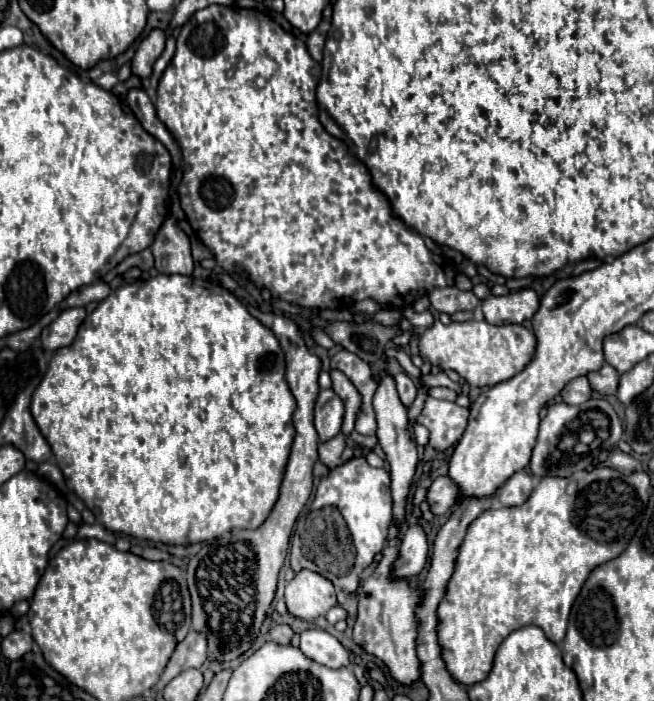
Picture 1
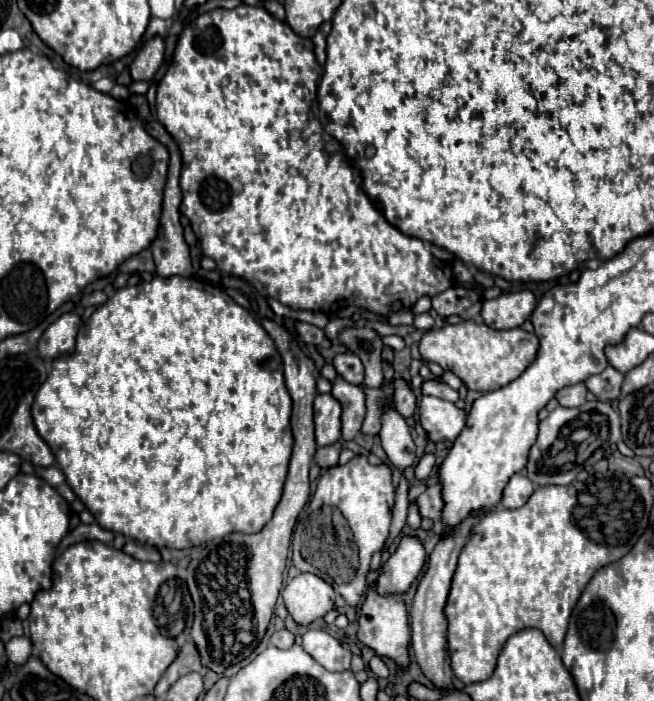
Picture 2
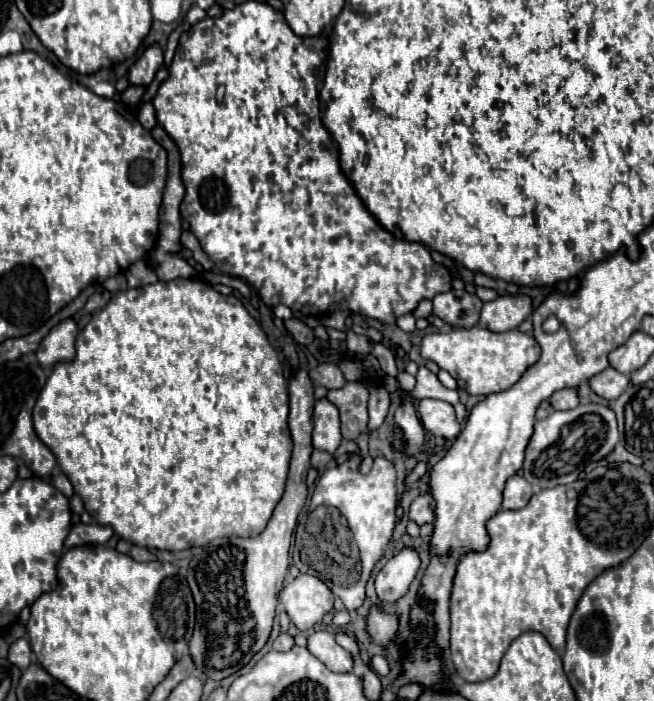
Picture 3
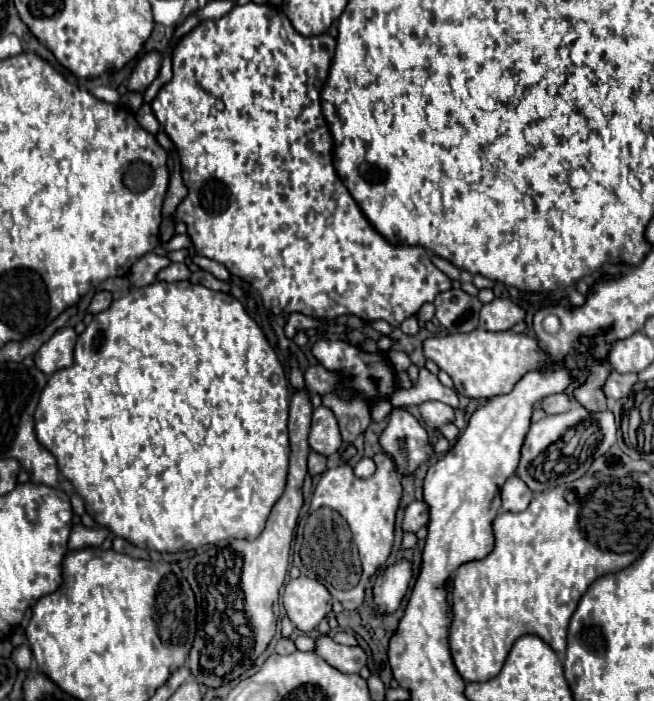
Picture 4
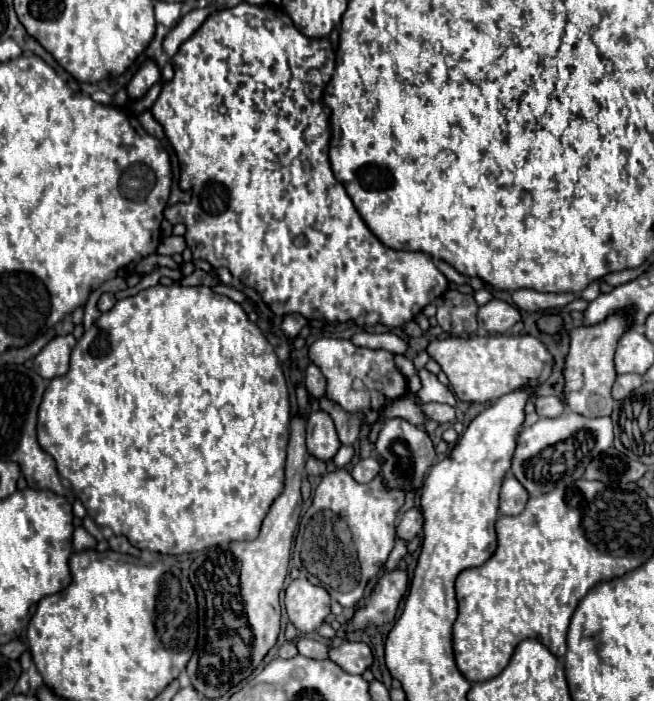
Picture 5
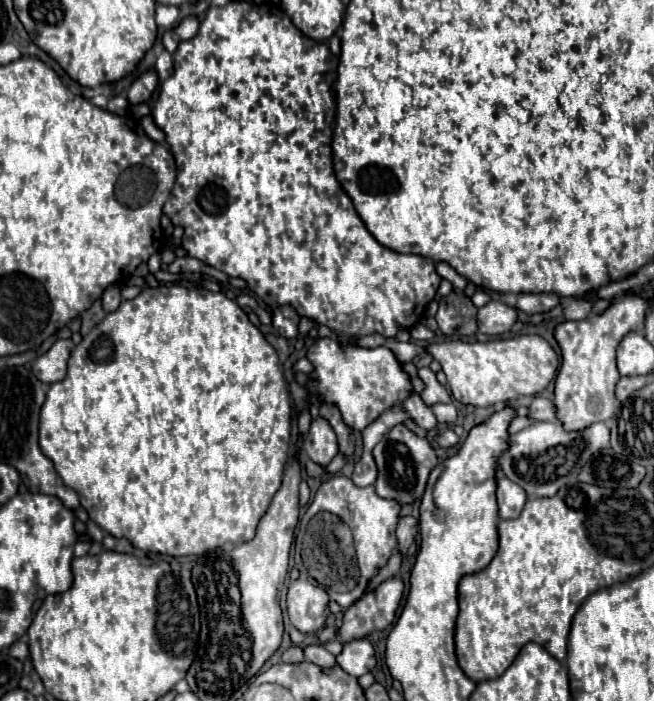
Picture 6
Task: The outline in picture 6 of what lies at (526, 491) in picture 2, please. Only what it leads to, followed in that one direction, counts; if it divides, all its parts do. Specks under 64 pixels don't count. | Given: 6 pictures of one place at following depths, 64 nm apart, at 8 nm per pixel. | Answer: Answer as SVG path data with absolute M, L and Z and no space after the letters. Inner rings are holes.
M504 476L496 478L496 500L498 500L498 512L502 520L508 518L518 518L518 514L522 512L524 504L526 504L526 492L510 482Z

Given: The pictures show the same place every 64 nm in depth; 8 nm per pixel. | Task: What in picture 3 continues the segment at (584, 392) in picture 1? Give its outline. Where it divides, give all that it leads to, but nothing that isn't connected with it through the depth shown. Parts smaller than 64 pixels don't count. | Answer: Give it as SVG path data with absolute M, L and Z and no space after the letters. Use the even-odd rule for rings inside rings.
M566 388L566 390L558 390L548 402L550 402L552 410L570 410L570 408L578 406L578 396L572 388Z

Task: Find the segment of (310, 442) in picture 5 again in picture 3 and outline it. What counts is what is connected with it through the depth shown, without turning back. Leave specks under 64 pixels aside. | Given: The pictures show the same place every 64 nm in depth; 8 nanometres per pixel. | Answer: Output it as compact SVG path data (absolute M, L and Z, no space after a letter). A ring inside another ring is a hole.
M326 398L316 402L314 408L314 432L312 432L312 446L316 450L324 452L336 452L340 446L342 436L340 436L340 420L338 420L338 410L326 402Z

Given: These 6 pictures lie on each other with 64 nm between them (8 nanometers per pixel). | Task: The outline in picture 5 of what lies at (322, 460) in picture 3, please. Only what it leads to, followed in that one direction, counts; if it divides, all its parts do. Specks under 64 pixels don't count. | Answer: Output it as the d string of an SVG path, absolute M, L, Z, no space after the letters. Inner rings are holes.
M308 458L308 462L306 462L306 472L310 474L310 476L324 476L326 474L326 462L322 462L322 460L316 460L316 458Z

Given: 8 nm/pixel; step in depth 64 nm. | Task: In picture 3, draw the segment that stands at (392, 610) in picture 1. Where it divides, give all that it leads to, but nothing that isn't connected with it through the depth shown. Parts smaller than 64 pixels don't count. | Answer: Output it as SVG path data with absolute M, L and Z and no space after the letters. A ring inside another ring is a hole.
M376 608L370 610L368 632L372 634L374 640L378 640L380 644L388 644L390 640L396 640L396 630L398 630L396 616L388 616L384 612L378 612Z

